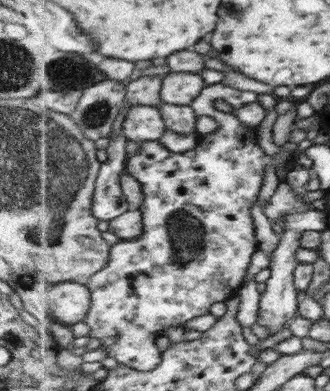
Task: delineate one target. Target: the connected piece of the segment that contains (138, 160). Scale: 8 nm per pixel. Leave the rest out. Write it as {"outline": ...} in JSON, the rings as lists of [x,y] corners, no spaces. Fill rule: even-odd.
{"outline":[[[225,84],[207,86],[207,88],[201,92],[201,96],[195,98],[195,102],[193,102],[191,106],[195,108],[195,112],[198,116],[212,116],[219,123],[219,128],[215,132],[203,136],[203,138],[199,140],[199,144],[187,152],[173,152],[159,141],[147,141],[141,145],[137,154],[128,157],[126,170],[142,184],[144,192],[144,199],[139,208],[143,213],[144,231],[139,238],[127,241],[121,240],[111,246],[110,260],[106,268],[93,276],[90,283],[86,285],[91,290],[92,295],[92,308],[85,320],[85,324],[90,328],[88,336],[100,340],[102,347],[107,351],[107,357],[114,358],[119,364],[127,365],[129,368],[143,372],[155,370],[155,368],[162,363],[162,352],[156,348],[157,344],[155,344],[155,340],[163,336],[164,330],[171,328],[171,326],[181,327],[185,323],[189,323],[190,320],[210,314],[213,303],[225,303],[225,301],[234,296],[234,293],[241,289],[246,282],[247,272],[250,270],[253,256],[259,249],[259,242],[256,237],[256,224],[252,213],[256,211],[255,206],[258,202],[261,187],[263,186],[263,180],[265,180],[265,170],[267,170],[267,166],[277,168],[277,166],[281,166],[283,162],[295,160],[295,156],[284,151],[281,146],[279,146],[280,153],[276,157],[265,154],[265,150],[257,143],[256,127],[245,124],[238,117],[236,112],[221,112],[221,110],[217,110],[217,106],[215,106],[217,100],[223,100],[223,102],[229,102],[229,104],[233,106],[233,110],[239,110],[239,108],[243,108],[245,104],[257,100],[257,96],[259,96],[257,92],[235,90],[235,88],[229,88],[229,86],[225,86]]]}

